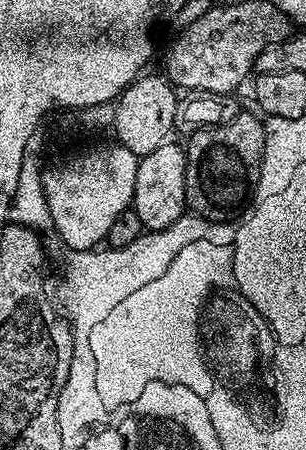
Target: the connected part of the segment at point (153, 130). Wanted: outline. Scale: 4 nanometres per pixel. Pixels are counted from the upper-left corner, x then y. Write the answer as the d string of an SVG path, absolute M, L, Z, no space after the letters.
M139 76L122 90L111 109L111 129L117 132L116 144L138 159L151 155L151 151L166 144L170 140L169 133L174 132L175 107L179 97L174 86L164 76L161 77Z

